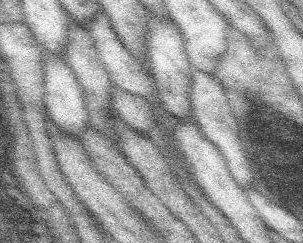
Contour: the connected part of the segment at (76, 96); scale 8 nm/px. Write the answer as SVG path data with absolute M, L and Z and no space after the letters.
M48 53L44 61L47 115L58 129L81 139L89 125L84 91L78 85L78 79L67 61L58 59L54 53Z

